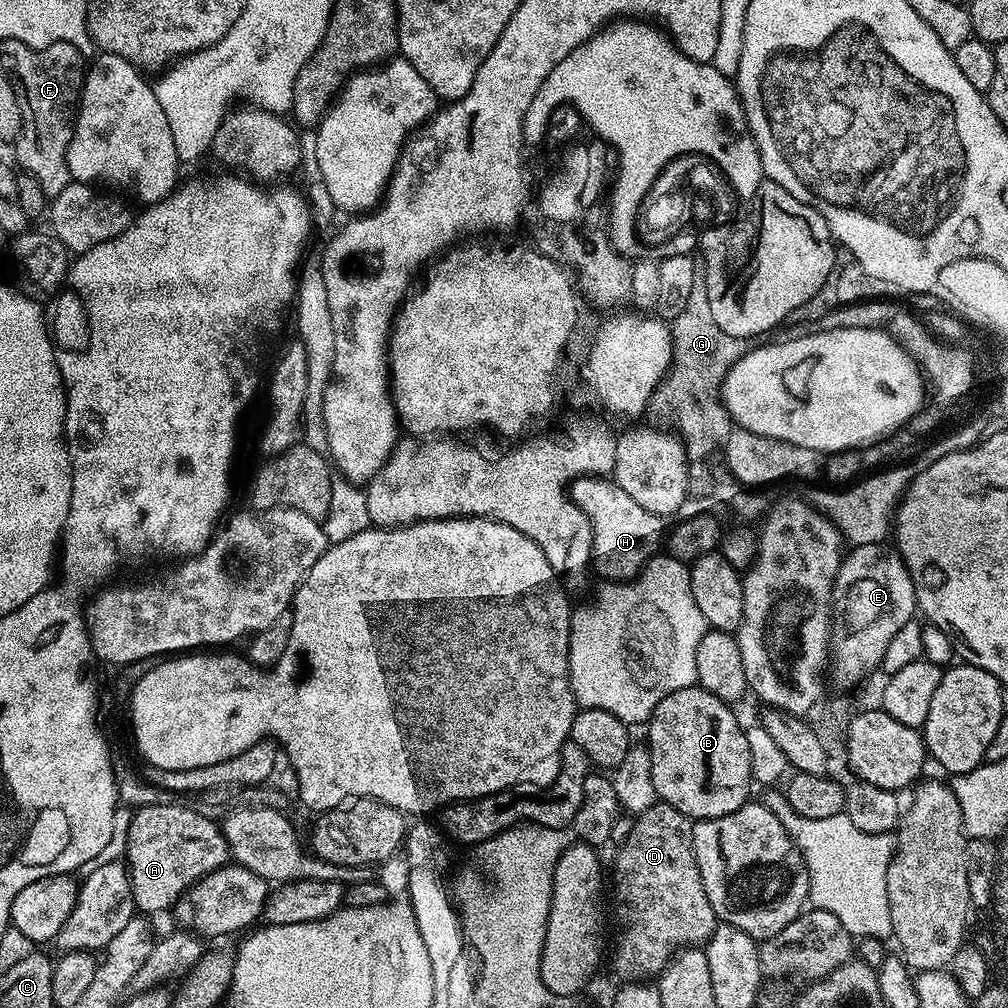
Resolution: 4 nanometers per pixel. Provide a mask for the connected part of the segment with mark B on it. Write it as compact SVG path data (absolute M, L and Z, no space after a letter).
M693 686L674 690L674 694L666 694L666 698L662 698L662 702L658 702L652 711L651 720L647 721L646 747L650 754L650 774L657 797L693 821L722 818L749 803L748 791L754 788L750 770L750 742L745 725L736 721L732 711L729 705L723 704L714 694L702 687Z

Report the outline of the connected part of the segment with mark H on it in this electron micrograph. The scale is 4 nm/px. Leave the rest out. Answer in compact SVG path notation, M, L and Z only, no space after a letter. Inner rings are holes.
M584 476L571 485L570 495L576 505L584 511L592 523L592 551L594 553L594 568L605 576L608 582L631 582L643 572L649 560L661 551L660 539L664 536L665 521L661 517L650 514L626 490L622 490L611 479Z

